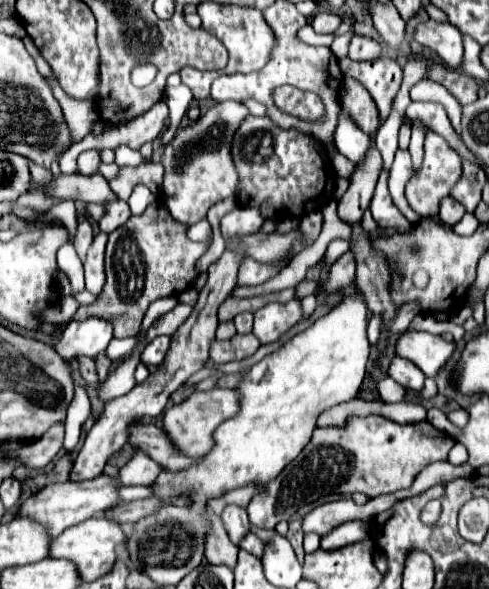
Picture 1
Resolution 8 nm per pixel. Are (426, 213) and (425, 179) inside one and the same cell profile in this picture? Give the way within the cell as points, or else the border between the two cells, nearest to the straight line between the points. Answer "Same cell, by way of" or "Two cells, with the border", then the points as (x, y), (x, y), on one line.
Same cell, by way of (422, 196)

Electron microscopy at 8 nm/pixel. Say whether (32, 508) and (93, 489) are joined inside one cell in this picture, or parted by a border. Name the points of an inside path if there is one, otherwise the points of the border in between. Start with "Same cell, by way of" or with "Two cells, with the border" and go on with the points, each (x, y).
Same cell, by way of (51, 503)

